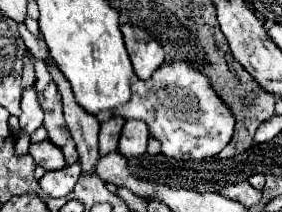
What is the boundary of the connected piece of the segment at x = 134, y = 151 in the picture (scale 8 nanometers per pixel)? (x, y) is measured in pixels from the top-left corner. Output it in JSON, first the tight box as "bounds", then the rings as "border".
{"bounds":[119,119,149,159],"border":[[[127,119],[123,127],[123,137],[119,139],[119,153],[127,159],[135,159],[147,153],[149,143],[149,129],[143,121]]]}

